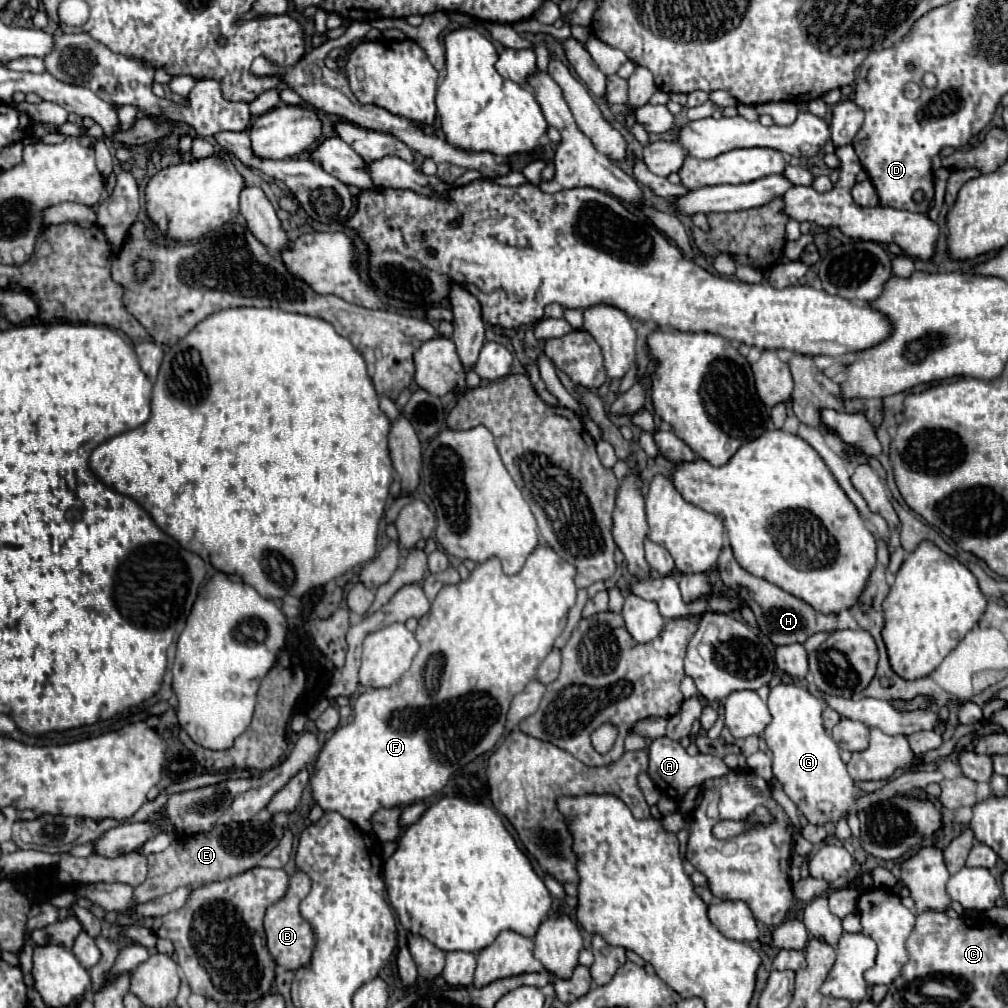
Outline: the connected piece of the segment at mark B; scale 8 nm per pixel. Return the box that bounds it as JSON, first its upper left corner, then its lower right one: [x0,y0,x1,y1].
[265,870,315,970]

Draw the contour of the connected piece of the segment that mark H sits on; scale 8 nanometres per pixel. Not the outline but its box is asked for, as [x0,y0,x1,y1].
[719,548,837,646]

